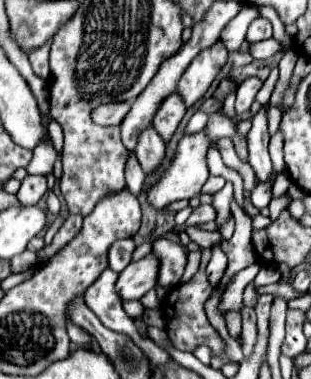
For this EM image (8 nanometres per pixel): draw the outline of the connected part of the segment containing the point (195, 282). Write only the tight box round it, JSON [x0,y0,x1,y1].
[161,249,225,357]

